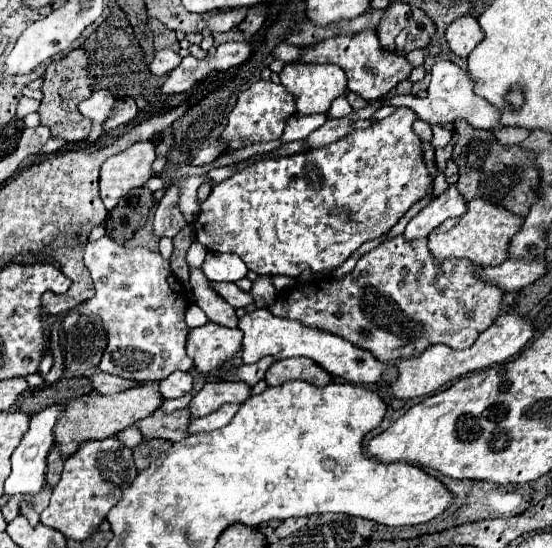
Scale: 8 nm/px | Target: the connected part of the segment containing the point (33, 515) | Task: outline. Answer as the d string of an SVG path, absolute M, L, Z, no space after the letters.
M44 485L36 497L24 497L24 501L20 503L20 513L30 521L30 525L40 523L40 513L48 507L50 493L52 493L52 489L48 485Z

